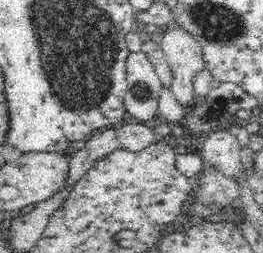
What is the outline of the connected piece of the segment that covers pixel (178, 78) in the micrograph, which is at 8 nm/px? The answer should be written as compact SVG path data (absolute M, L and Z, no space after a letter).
M172 26L164 29L160 47L171 75L169 88L174 98L188 107L198 98L194 88L196 75L205 70L201 48L190 34Z

